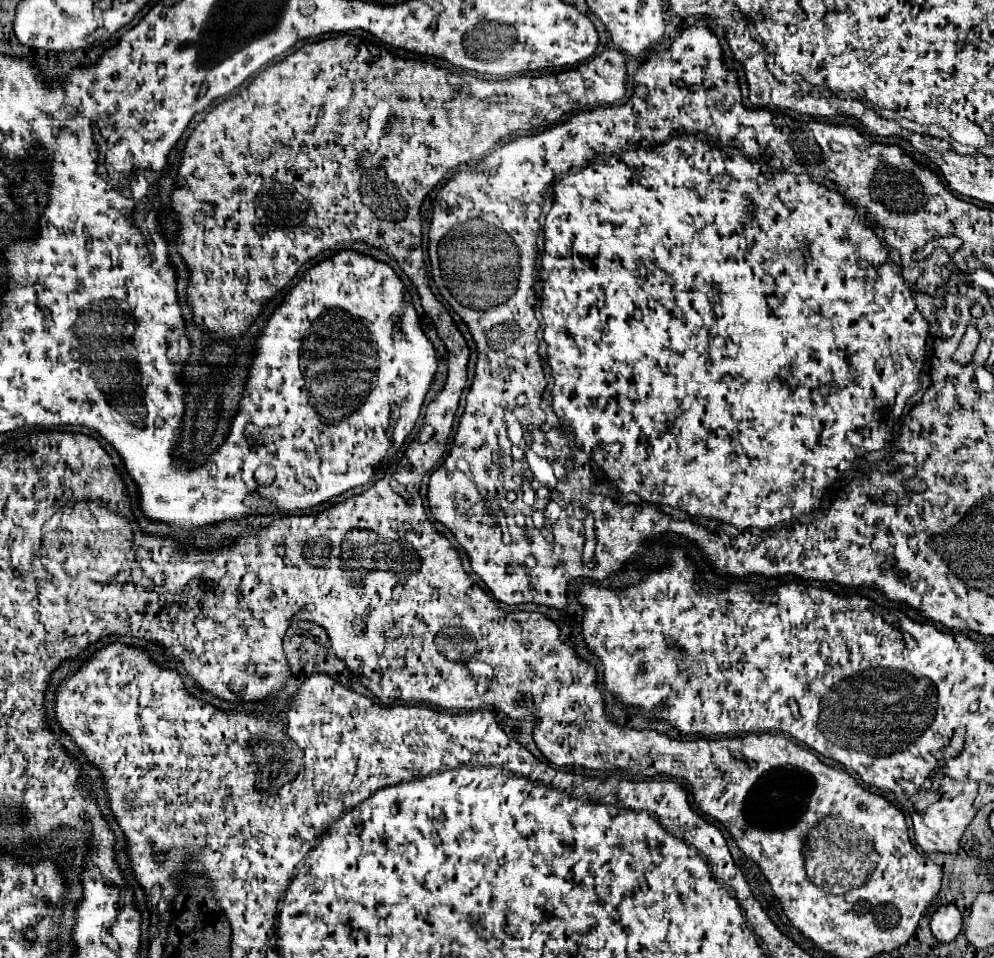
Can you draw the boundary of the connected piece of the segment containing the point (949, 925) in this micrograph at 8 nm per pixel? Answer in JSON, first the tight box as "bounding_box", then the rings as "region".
{"bounding_box":[930,904,962,942],"region":[[[954,904],[940,906],[930,920],[932,934],[938,942],[952,942],[962,930],[962,914]]]}

